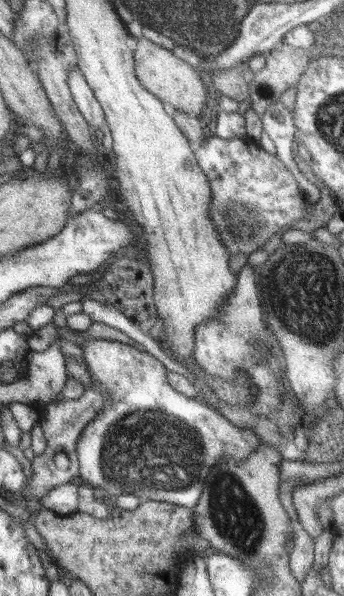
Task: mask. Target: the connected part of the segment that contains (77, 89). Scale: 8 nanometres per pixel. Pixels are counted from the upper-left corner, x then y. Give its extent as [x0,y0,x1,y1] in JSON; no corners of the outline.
[67,66,109,134]

